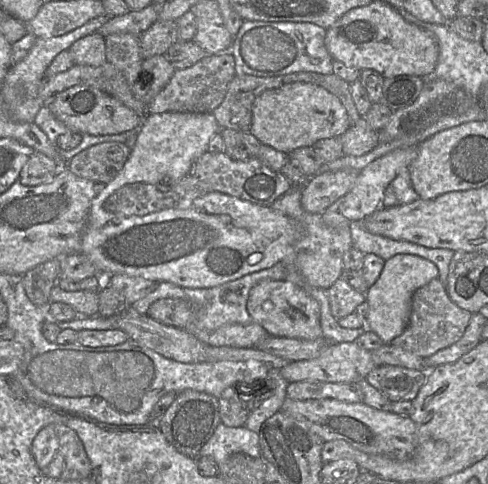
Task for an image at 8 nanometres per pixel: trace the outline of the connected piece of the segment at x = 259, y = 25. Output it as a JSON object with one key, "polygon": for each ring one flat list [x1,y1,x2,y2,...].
{"polygon":[[243,21,230,49,235,60,235,74,258,77,274,77,295,72,332,74,333,58,324,43,326,30,313,23]]}

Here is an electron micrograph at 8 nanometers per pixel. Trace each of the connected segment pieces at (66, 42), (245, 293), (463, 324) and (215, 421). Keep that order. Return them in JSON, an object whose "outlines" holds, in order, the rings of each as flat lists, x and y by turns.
{"outlines":[[[93,18,81,27,62,36,36,39,28,55,22,61,12,65,2,83,1,97,12,119,18,122,34,122,42,107,38,95,39,86,53,59,63,50,68,50,78,39,95,33,105,23,106,18]],[[282,262,276,263,274,266,254,272,248,275,245,275,239,279,226,282,219,286,212,288,183,288,177,286,170,282,161,282,158,283,158,286,148,293,146,296,132,304,132,307,128,309,133,309,139,314,146,314,149,306,158,299,163,298,181,298,191,302,194,306,194,317,192,321,189,321,187,325,183,328,188,333,196,337,201,342,212,345,212,346,228,346,234,348,254,348,259,341,267,339,270,335,268,332,258,325,249,315,247,310,247,300,249,297,250,290,261,280,270,279,270,280,284,280,286,279,286,268]],[[434,278,429,283,420,287,414,292,409,323,402,334,394,338,390,345,400,347,419,356,422,359,427,358,457,342,463,336,470,323,471,317,472,314,470,312,459,308,450,300,446,288,442,285,438,278]],[[193,389,176,394,175,399,157,422,166,440,181,454,197,460,204,444,221,422,219,400,213,395]]]}

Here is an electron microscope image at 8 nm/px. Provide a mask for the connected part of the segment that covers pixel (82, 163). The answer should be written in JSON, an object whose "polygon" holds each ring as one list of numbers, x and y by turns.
{"polygon":[[123,142,96,144,74,156,67,169,78,177,107,185,123,170,131,150]]}

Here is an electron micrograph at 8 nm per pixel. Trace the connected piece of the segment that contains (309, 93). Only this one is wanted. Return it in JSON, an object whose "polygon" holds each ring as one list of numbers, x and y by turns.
{"polygon":[[294,82,267,90,255,99,250,133,262,144,289,154,318,140,339,137,350,126,347,111,335,95,316,84]]}

